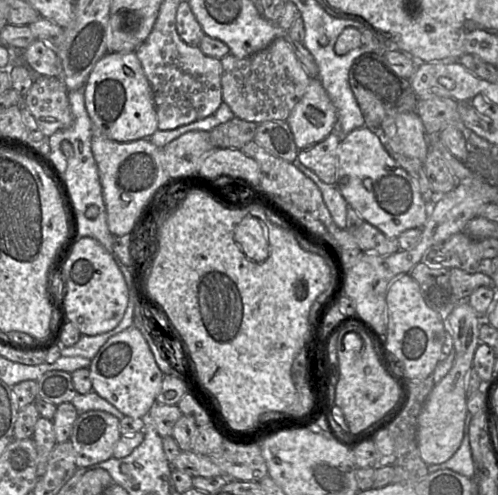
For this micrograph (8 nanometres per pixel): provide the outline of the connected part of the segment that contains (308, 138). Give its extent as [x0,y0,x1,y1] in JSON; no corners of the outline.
[288,78,336,150]

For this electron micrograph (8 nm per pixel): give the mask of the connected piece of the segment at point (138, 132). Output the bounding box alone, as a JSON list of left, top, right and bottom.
[83,51,158,143]

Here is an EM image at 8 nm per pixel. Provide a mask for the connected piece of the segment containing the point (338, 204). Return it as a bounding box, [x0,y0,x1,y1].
[293,160,348,229]

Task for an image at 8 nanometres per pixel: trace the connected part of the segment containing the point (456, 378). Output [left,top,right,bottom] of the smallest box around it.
[417,302,482,465]

